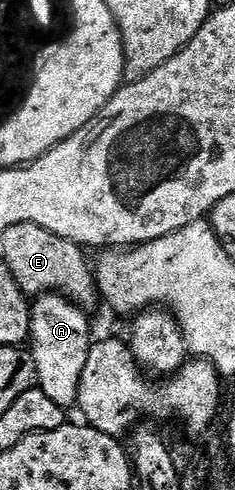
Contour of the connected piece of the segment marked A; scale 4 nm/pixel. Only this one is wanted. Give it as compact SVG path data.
M41 294L31 303L31 308L30 349L36 365L36 386L46 392L54 404L75 407L82 368L86 368L88 354L94 345L92 330L88 327L89 315L61 294Z

